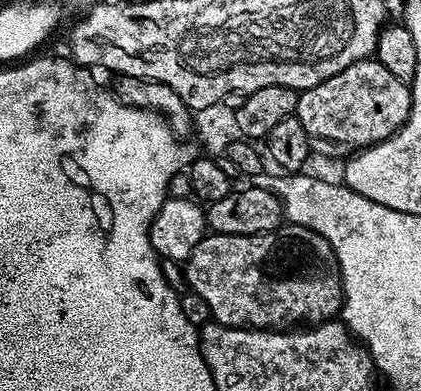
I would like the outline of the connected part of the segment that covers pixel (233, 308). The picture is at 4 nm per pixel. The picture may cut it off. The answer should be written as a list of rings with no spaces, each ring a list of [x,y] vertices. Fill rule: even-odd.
[[[283,223],[277,229],[255,235],[210,232],[198,243],[195,251],[191,251],[183,270],[186,286],[207,302],[209,316],[218,325],[254,329],[297,327],[302,323],[332,321],[340,314],[343,304],[341,272],[331,243],[327,243],[323,235],[299,225]]]

